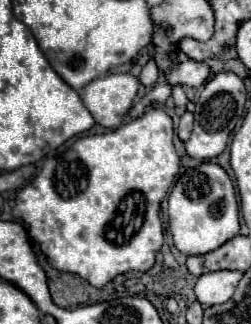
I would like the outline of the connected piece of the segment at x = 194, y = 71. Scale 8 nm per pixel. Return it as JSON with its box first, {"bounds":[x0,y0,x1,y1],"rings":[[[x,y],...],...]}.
{"bounds":[167,60,211,88],"rings":[[[187,60],[179,64],[171,64],[167,82],[169,84],[181,84],[181,86],[191,86],[191,88],[201,88],[211,76],[211,68],[207,62],[197,62],[197,60]]]}

